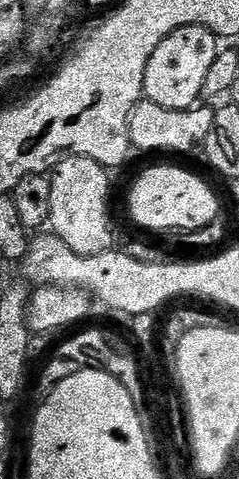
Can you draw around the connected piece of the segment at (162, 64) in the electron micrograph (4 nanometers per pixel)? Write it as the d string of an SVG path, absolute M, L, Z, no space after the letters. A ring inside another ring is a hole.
M203 27L176 29L176 33L160 41L160 45L156 45L156 53L148 57L148 69L144 69L145 98L164 109L190 110L202 99L201 89L204 80L219 52L219 36L212 34L208 29Z

